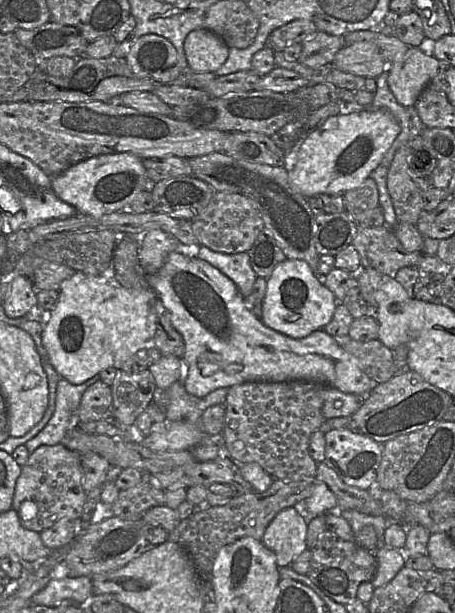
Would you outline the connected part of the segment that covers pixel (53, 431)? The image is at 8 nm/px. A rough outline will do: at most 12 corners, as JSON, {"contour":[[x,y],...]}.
{"contour":[[95,376],[74,385],[61,378],[54,413],[46,426],[25,446],[62,444],[80,423],[77,412]]}

